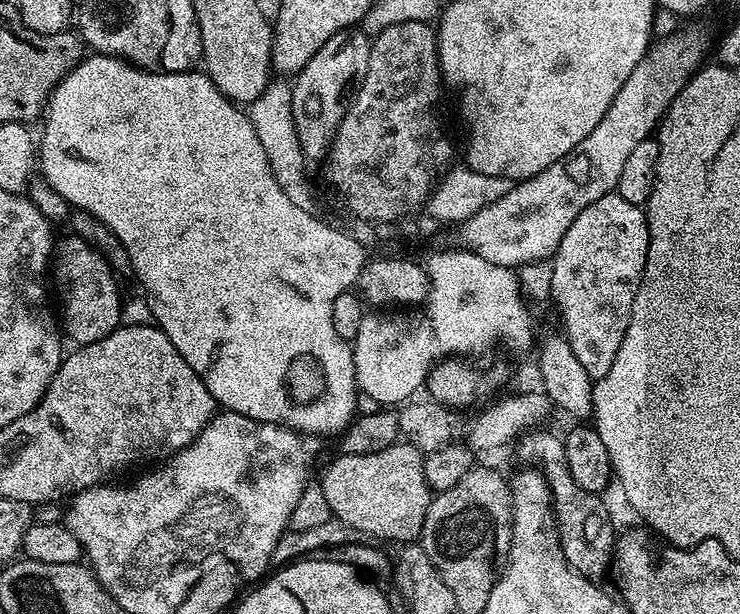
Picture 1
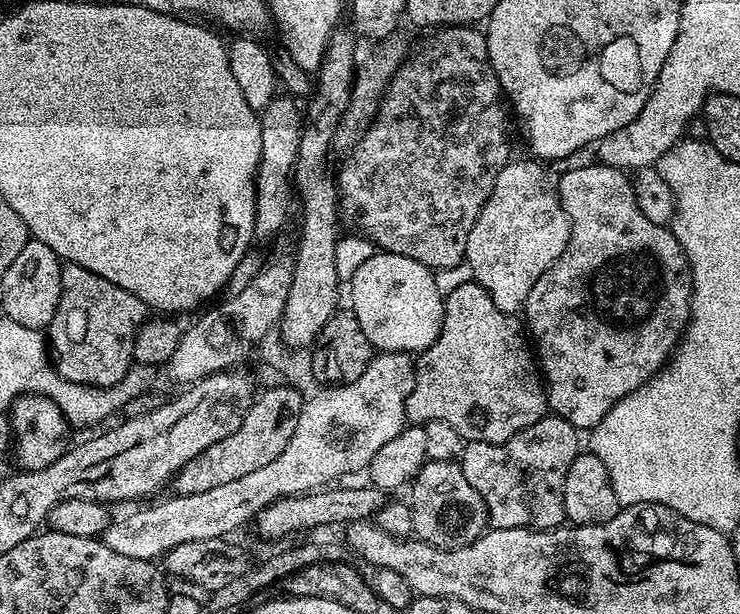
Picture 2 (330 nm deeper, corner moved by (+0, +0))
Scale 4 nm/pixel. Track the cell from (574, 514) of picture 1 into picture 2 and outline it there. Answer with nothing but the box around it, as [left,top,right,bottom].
[459,414,582,528]

